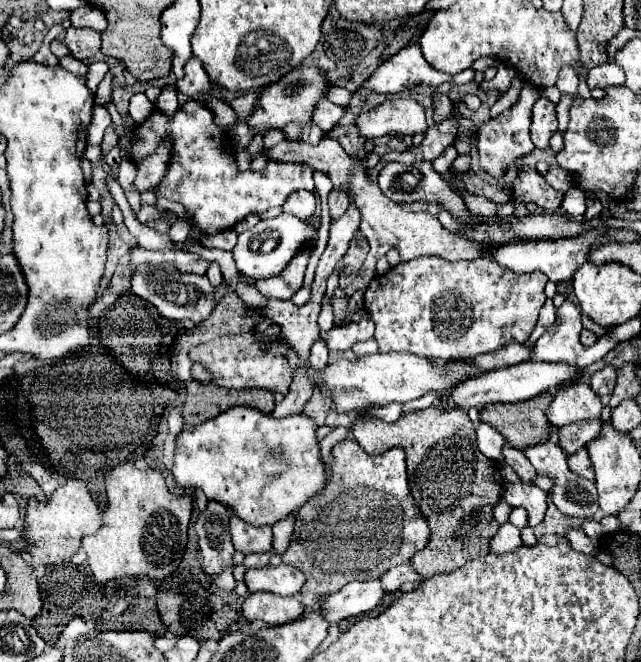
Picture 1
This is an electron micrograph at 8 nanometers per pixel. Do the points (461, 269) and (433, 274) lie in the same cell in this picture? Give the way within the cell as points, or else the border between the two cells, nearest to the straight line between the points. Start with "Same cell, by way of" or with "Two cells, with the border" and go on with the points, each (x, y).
Same cell, by way of (446, 285)

